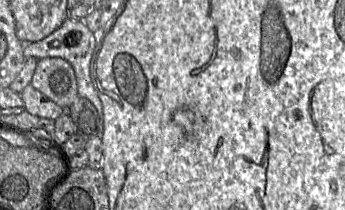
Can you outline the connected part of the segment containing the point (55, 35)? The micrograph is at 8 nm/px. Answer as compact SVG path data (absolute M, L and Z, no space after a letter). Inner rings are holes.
M68 17L58 29L44 39L37 42L24 43L23 52L26 59L30 57L35 57L37 59L60 57L67 60L72 65L77 79L78 95L91 101L97 109L98 125L100 129L98 137L102 139L104 124L103 106L91 78L91 65L96 47L97 34L91 32L83 20Z

